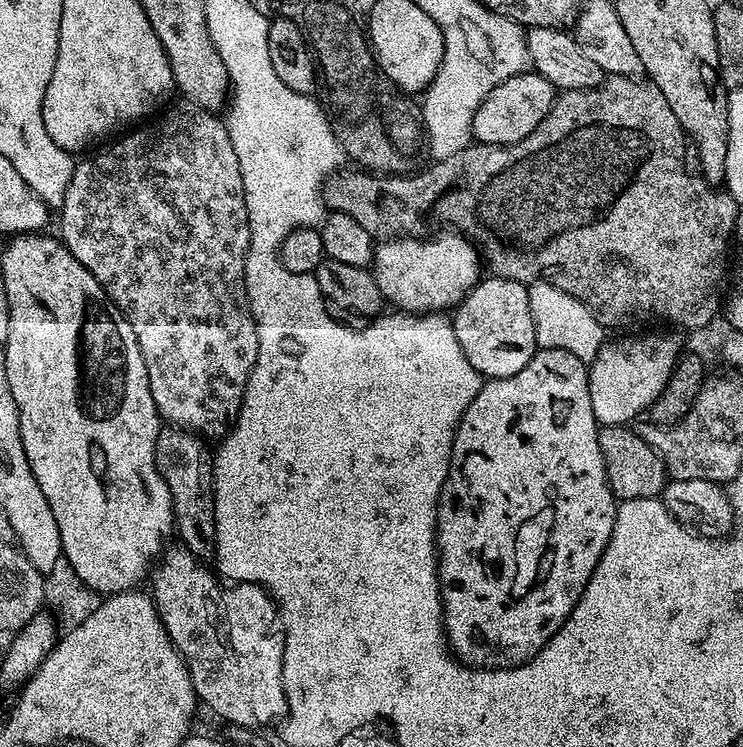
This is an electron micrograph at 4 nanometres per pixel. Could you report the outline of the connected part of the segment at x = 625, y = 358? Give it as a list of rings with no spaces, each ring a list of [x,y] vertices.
[[[632,336],[629,340],[605,342],[588,368],[590,402],[597,425],[627,425],[637,419],[639,412],[647,413],[672,377],[681,352],[679,342],[672,336]]]

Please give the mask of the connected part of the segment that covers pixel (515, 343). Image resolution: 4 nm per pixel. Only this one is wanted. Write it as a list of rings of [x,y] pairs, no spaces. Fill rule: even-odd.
[[[481,279],[468,291],[456,305],[451,322],[458,346],[462,346],[461,355],[469,360],[470,366],[474,366],[481,377],[501,380],[518,374],[538,351],[538,345],[527,287],[513,280],[491,279]]]

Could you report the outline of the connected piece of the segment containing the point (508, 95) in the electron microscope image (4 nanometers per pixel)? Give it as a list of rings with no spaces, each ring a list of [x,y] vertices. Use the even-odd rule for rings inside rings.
[[[525,70],[498,82],[478,106],[472,119],[472,140],[477,144],[513,144],[522,142],[546,114],[550,114],[558,89],[534,70]]]

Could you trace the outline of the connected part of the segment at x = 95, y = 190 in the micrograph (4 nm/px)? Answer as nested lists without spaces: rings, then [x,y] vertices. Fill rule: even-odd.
[[[191,102],[183,103],[176,104],[173,108],[166,109],[167,107],[165,107],[155,119],[148,122],[153,122],[153,124],[145,123],[140,126],[145,126],[145,128],[137,127],[132,130],[137,130],[137,132],[129,131],[124,134],[129,134],[129,136],[121,135],[119,137],[121,140],[117,144],[109,143],[107,145],[109,148],[105,152],[97,151],[92,154],[97,154],[97,156],[92,156],[89,160],[82,161],[81,164],[79,161],[73,167],[64,202],[58,208],[61,232],[59,235],[62,237],[64,245],[70,250],[70,254],[74,254],[74,258],[78,258],[78,262],[82,262],[82,266],[86,266],[86,270],[90,270],[90,274],[94,274],[94,278],[98,278],[98,282],[107,292],[108,297],[120,307],[121,314],[130,322],[142,358],[146,362],[150,394],[154,398],[157,412],[169,425],[183,430],[185,433],[201,432],[204,436],[220,438],[232,427],[236,415],[240,412],[240,405],[244,403],[244,391],[248,385],[254,362],[258,358],[258,346],[260,345],[244,281],[244,263],[250,242],[250,226],[248,225],[248,211],[242,186],[242,170],[238,166],[238,154],[234,154],[234,146],[230,142],[230,134],[225,121],[221,117],[219,120],[216,117],[219,115],[215,111]]]

